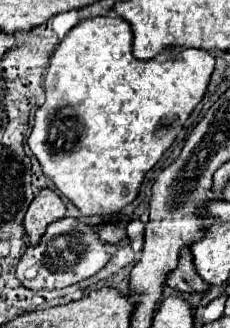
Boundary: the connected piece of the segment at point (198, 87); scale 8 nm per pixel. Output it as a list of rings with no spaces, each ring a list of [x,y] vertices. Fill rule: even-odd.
[[[94,17],[94,19],[86,19],[82,23],[78,23],[56,47],[50,65],[48,65],[48,73],[46,73],[46,81],[44,81],[44,89],[46,89],[46,103],[36,111],[34,117],[34,127],[32,133],[28,137],[28,145],[32,149],[32,153],[36,155],[36,159],[42,165],[42,173],[56,185],[56,189],[68,197],[84,217],[94,217],[94,215],[116,215],[120,213],[126,205],[130,205],[140,191],[140,185],[144,181],[144,175],[160,161],[160,157],[172,147],[172,143],[176,141],[178,133],[184,129],[184,123],[188,121],[190,113],[194,111],[194,107],[202,101],[204,93],[208,91],[208,83],[210,83],[210,75],[214,71],[214,57],[206,51],[200,49],[166,49],[162,51],[158,57],[150,59],[150,61],[138,61],[132,55],[132,31],[130,25],[120,19],[120,17]]]

